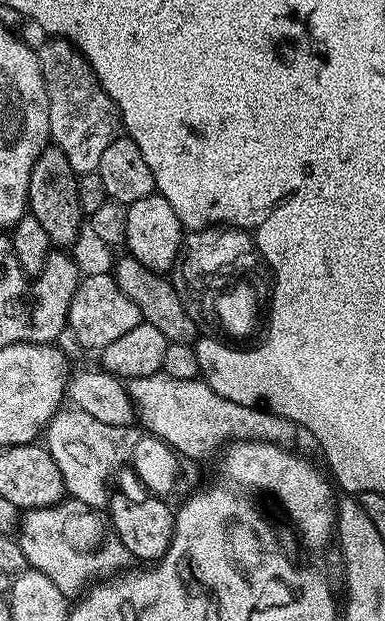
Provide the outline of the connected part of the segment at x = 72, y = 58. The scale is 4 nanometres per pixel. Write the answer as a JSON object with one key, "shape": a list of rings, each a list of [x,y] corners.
{"shape":[[[53,36],[47,37],[45,41],[43,46],[37,47],[37,52],[40,72],[44,76],[44,84],[48,92],[48,120],[53,145],[64,152],[76,175],[95,173],[100,164],[100,156],[104,156],[104,148],[108,148],[108,144],[113,142],[119,133],[120,115],[114,108],[114,101],[106,95],[104,88],[98,83],[97,76],[86,62],[86,57],[70,41]]]}

